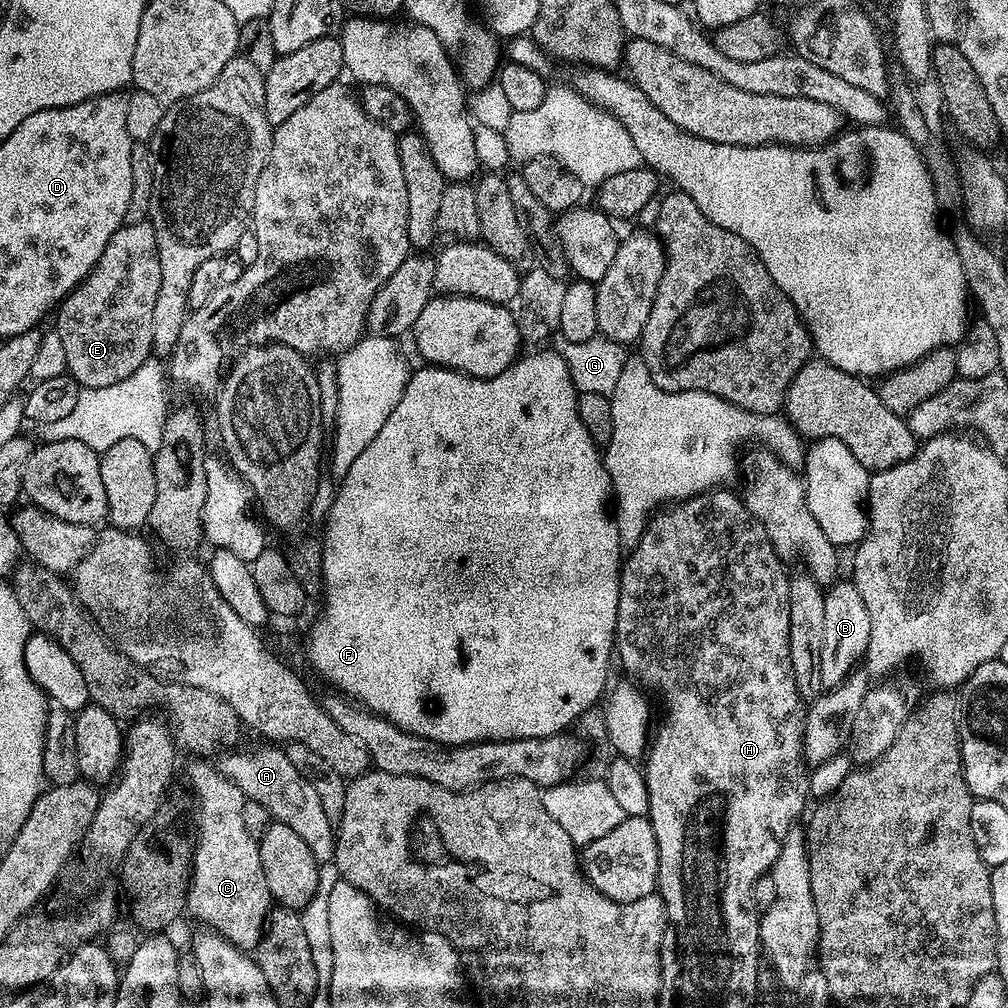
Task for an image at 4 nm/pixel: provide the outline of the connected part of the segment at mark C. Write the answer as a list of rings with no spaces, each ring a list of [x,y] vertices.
[[[196,762],[200,764],[192,764],[188,768],[188,784],[192,787],[192,792],[196,795],[196,824],[200,827],[200,833],[195,833],[194,836],[194,851],[192,853],[192,878],[188,881],[188,903],[186,905],[187,911],[193,912],[198,919],[201,920],[201,925],[207,926],[211,931],[219,934],[228,940],[234,947],[241,950],[255,949],[257,942],[262,938],[264,933],[264,926],[268,923],[268,913],[274,907],[274,901],[270,890],[266,886],[266,874],[262,874],[262,858],[260,857],[260,846],[257,840],[250,838],[250,833],[246,831],[246,825],[242,823],[242,806],[245,798],[242,790],[238,790],[238,786],[234,786],[234,782],[230,782],[224,777],[224,773],[220,771],[219,767],[208,765],[208,762]]]

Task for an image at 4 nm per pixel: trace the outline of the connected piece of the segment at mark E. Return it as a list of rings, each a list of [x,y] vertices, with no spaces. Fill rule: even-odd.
[[[148,220],[134,222],[133,224],[124,224],[112,235],[110,242],[106,242],[106,250],[102,250],[102,258],[94,266],[94,270],[86,279],[68,295],[60,301],[58,311],[55,313],[56,324],[54,330],[58,338],[62,338],[62,347],[66,349],[66,366],[68,367],[67,375],[73,376],[80,384],[81,388],[101,388],[102,386],[114,386],[114,382],[122,382],[130,378],[152,355],[152,339],[154,338],[154,301],[158,299],[158,286],[162,286],[162,266],[158,262],[158,242],[156,241],[156,231],[154,226]]]

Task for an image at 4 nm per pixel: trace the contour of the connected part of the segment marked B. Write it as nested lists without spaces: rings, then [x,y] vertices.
[[[840,578],[824,593],[824,627],[822,629],[822,650],[818,670],[822,674],[825,690],[837,688],[850,673],[857,671],[864,659],[870,642],[870,614],[866,614],[866,602],[858,594],[851,579]]]

